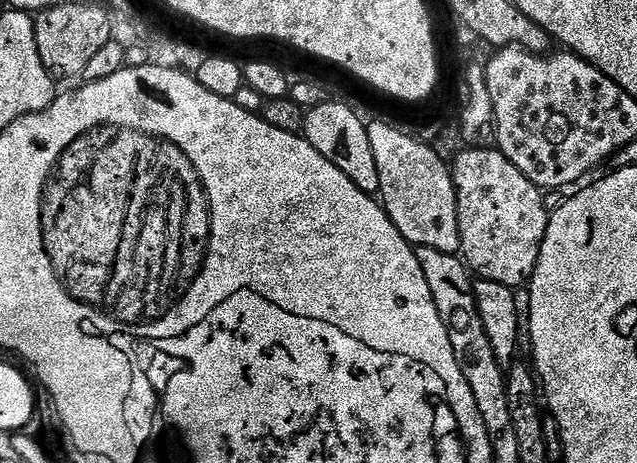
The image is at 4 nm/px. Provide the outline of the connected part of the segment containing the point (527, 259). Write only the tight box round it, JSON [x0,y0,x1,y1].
[452,145,550,288]

